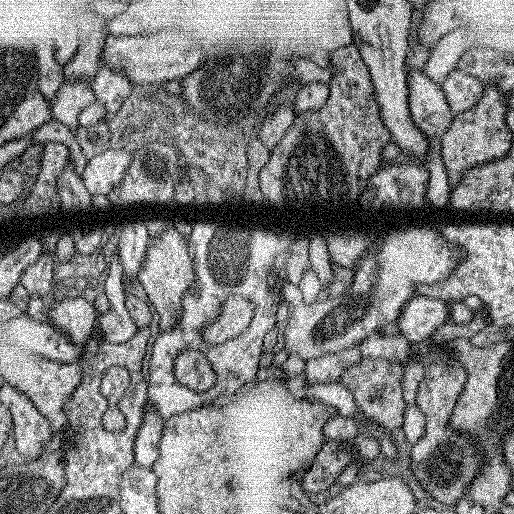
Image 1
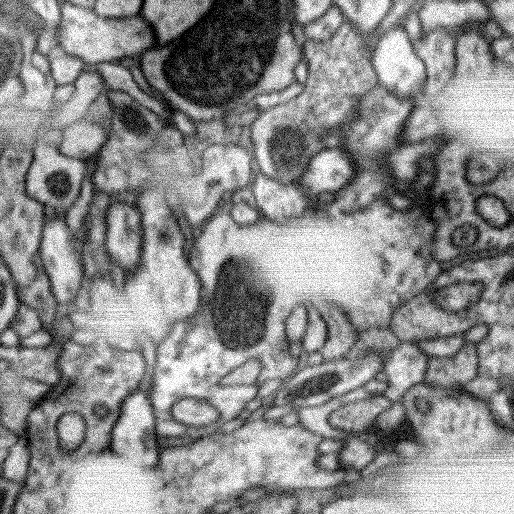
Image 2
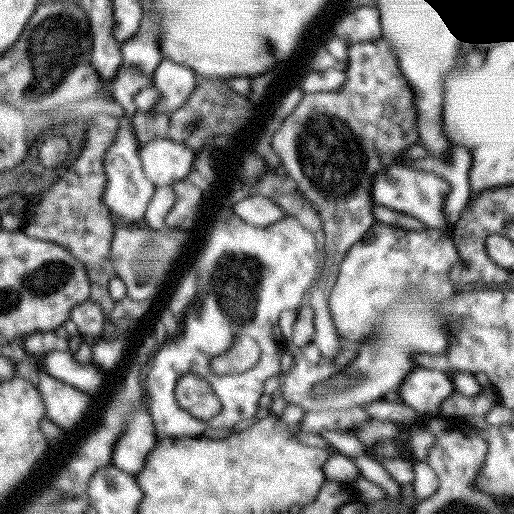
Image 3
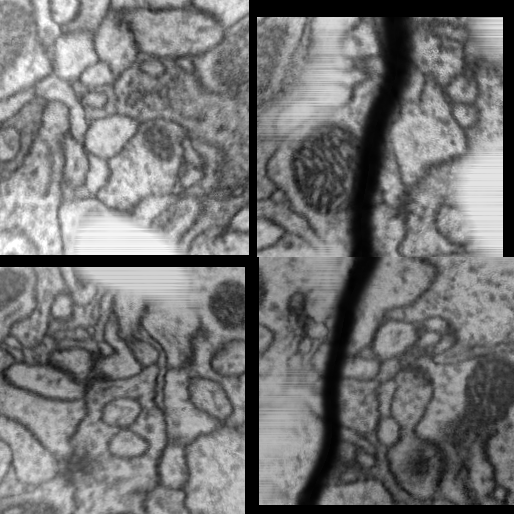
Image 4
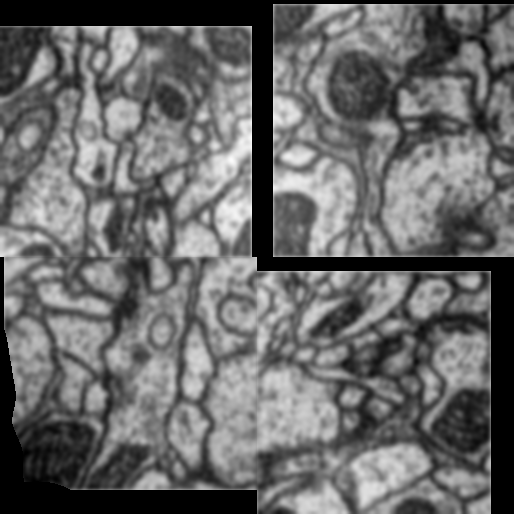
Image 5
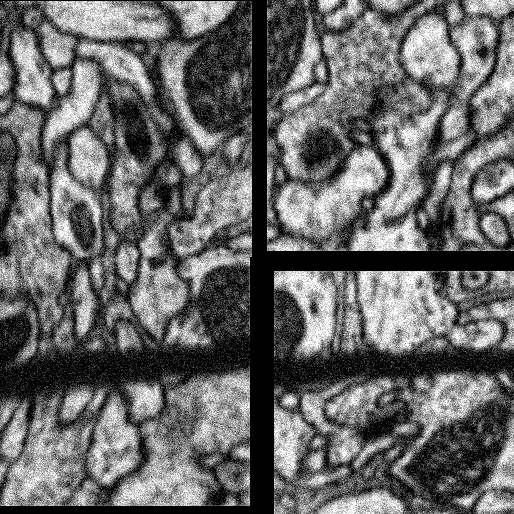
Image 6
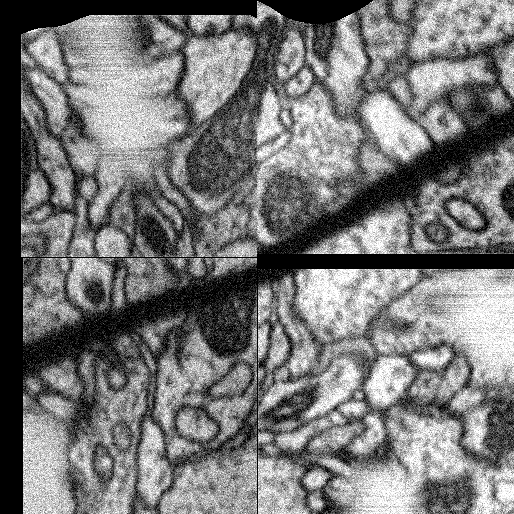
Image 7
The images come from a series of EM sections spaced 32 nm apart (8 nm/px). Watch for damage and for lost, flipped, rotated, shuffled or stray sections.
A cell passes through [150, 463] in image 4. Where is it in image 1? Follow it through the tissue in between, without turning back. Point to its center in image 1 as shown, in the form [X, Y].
[94, 459]

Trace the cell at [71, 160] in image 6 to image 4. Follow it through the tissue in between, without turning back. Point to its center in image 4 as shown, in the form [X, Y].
[106, 138]

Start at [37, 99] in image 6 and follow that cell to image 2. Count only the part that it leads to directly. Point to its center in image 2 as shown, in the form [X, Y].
[39, 86]

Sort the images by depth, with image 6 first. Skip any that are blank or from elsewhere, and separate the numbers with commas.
6, 2, 7, 5, 3, 1, 4

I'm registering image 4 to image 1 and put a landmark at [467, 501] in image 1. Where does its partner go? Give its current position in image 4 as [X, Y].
[444, 498]

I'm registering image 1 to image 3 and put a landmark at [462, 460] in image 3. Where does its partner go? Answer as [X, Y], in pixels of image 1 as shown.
[445, 391]

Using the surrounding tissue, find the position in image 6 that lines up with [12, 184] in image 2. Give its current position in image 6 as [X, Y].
[40, 220]

